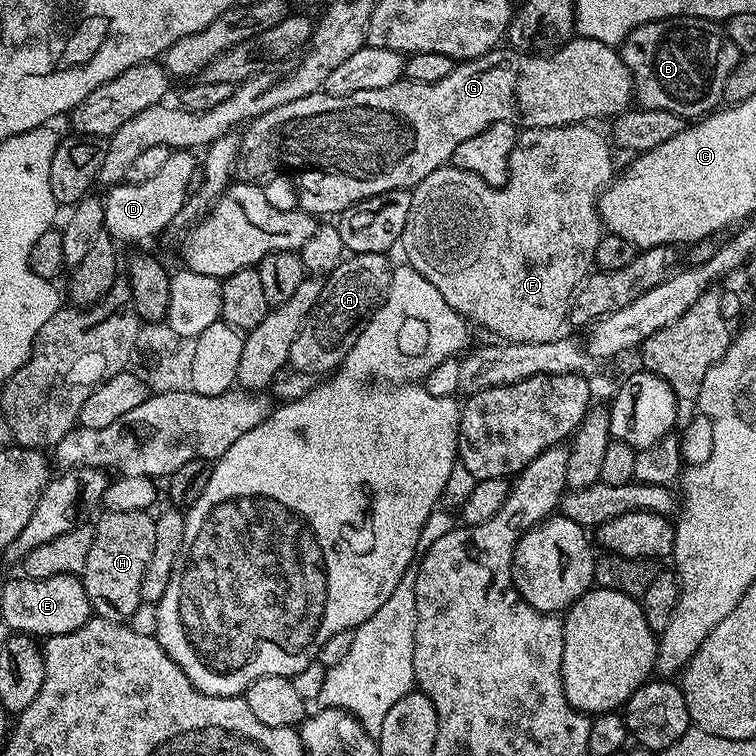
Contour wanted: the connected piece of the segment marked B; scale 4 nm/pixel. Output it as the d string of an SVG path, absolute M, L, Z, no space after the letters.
M693 16L640 24L629 34L619 53L632 75L635 99L643 107L670 110L685 118L703 117L725 99L727 78L742 59L738 46L728 39L717 21Z

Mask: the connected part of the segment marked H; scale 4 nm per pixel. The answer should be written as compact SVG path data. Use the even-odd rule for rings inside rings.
M105 511L92 532L92 545L86 554L82 573L86 596L90 598L93 613L101 620L131 621L131 616L142 608L142 578L154 554L156 522L151 511Z

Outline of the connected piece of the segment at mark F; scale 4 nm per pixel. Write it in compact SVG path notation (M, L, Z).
M567 124L561 128L526 128L517 135L516 145L510 154L510 170L508 171L508 183L503 188L491 188L482 178L470 174L461 168L445 166L428 174L422 182L411 189L410 210L406 218L400 248L403 248L405 261L412 269L418 271L432 283L446 298L450 307L473 325L481 324L488 332L493 332L493 337L504 342L517 344L518 342L546 342L554 340L561 335L560 328L569 319L572 311L572 300L580 288L580 283L593 271L596 263L596 251L602 235L602 221L598 201L600 193L612 183L613 145L609 137L600 132L595 132L595 127L588 124Z

